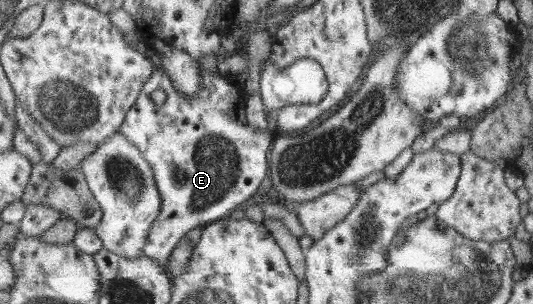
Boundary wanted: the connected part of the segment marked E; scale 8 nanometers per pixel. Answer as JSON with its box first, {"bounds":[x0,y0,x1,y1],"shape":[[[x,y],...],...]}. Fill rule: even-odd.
{"bounds":[120,66,275,270],"shape":[[[161,66],[155,69],[127,114],[120,134],[143,150],[143,155],[155,170],[156,184],[163,196],[163,210],[159,220],[153,224],[144,254],[154,259],[158,265],[162,265],[164,270],[184,236],[191,230],[205,228],[228,217],[244,202],[248,202],[258,192],[264,179],[270,176],[269,157],[275,140],[267,130],[254,129],[248,125],[246,110],[248,96],[245,96],[241,86],[232,80],[222,78],[222,75],[216,78],[216,74],[208,74],[208,78],[203,78],[203,90],[195,96],[187,96],[176,90],[170,75]]]}

